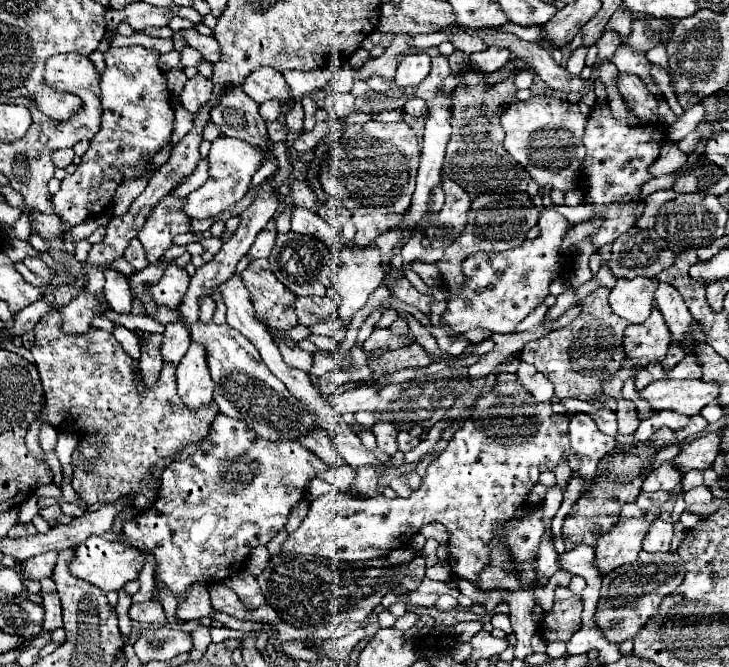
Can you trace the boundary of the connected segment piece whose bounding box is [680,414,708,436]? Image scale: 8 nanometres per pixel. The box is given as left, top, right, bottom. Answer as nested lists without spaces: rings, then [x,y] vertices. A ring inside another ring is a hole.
[[[696,414],[696,416],[692,416],[692,420],[688,422],[688,426],[686,426],[680,434],[682,434],[682,436],[692,436],[692,434],[704,432],[704,430],[706,430],[706,426],[708,426],[706,418],[704,418],[704,416],[700,416],[700,414]]]

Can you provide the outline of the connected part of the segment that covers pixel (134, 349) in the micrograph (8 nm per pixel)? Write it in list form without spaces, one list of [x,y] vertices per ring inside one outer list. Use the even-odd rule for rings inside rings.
[[[114,324],[114,332],[112,332],[112,334],[114,334],[114,336],[120,340],[120,344],[124,346],[124,350],[126,350],[130,356],[134,356],[134,360],[139,362],[140,344],[138,344],[136,334],[134,334],[134,332],[130,332],[128,328],[120,326],[120,324]]]

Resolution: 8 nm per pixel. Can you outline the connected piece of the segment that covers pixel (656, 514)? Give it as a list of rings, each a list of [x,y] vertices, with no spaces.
[[[660,504],[646,510],[642,518],[628,518],[620,520],[610,528],[610,532],[604,532],[598,536],[596,542],[596,566],[602,574],[612,572],[614,568],[622,564],[632,564],[638,558],[638,552],[642,550],[642,538],[646,536],[646,530],[650,528],[650,522],[660,518]]]

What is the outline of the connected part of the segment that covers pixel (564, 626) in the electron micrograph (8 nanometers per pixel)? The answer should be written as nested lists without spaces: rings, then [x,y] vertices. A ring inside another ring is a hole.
[[[558,588],[556,596],[554,596],[554,608],[542,620],[542,622],[546,622],[546,636],[542,630],[542,622],[538,626],[542,638],[546,642],[550,642],[550,640],[568,642],[572,638],[572,634],[578,632],[582,626],[582,618],[580,618],[582,606],[584,606],[584,602],[580,596],[572,594],[568,588]]]

